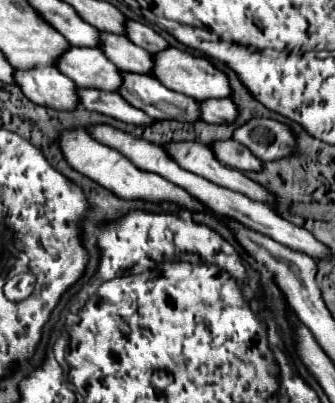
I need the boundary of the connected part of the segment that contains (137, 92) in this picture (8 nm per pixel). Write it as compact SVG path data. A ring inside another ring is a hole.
M123 72L123 88L119 94L129 100L131 106L147 112L155 120L179 120L195 122L199 120L199 102L165 88L153 76L139 76L135 72Z

